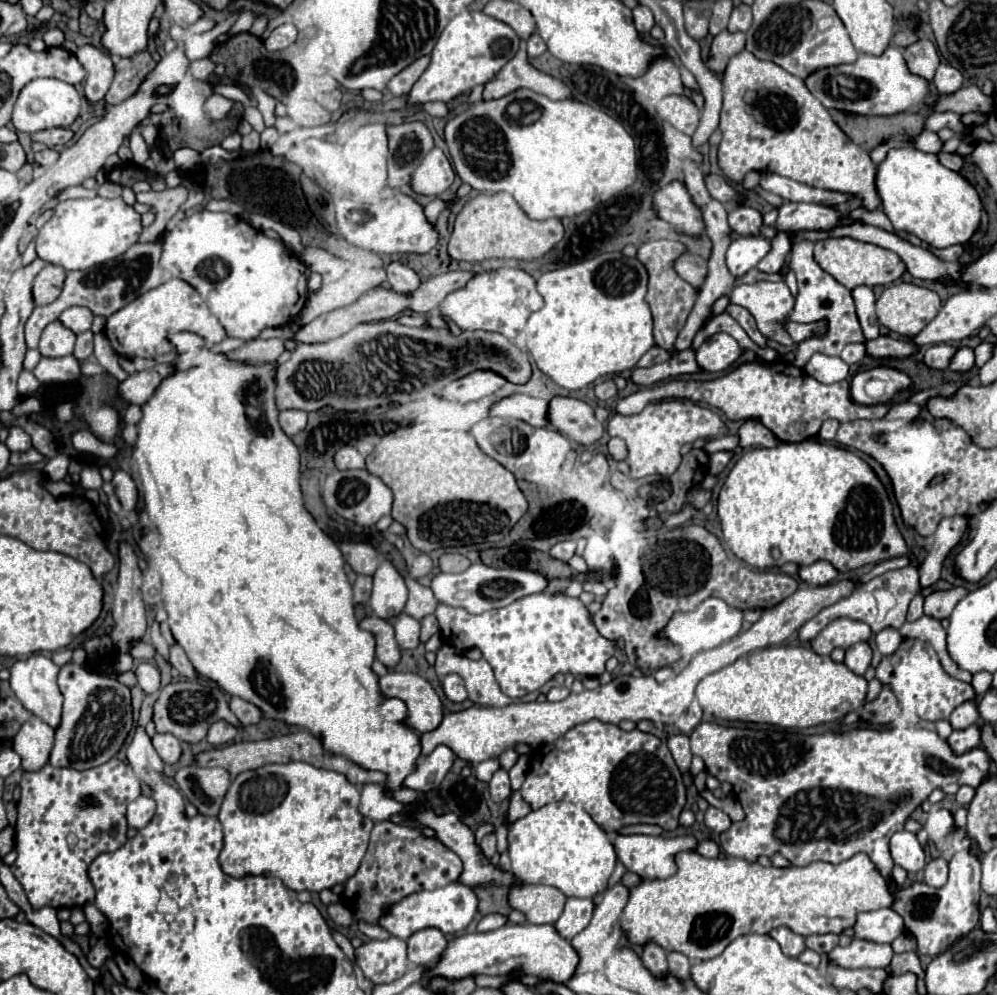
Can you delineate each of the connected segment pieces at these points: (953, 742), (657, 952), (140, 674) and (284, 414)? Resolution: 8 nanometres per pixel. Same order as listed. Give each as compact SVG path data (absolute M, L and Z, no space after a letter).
M973 725L973 727L961 729L961 731L953 731L949 735L947 743L949 743L949 747L951 747L951 751L955 755L963 755L963 753L967 753L967 751L971 751L971 749L975 749L979 745L979 735L981 733L979 733L977 725Z
M647 943L643 947L641 961L653 977L667 977L667 953L661 947L657 947L653 943Z
M141 661L135 667L135 675L137 675L137 683L145 693L157 693L161 687L161 675L157 671L157 667L149 661Z
M281 411L279 413L279 425L291 437L291 435L295 435L295 433L305 429L307 413L305 411Z

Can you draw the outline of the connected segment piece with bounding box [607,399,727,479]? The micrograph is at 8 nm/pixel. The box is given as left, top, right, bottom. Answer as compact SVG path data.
M665 399L657 403L649 403L641 413L637 415L613 415L607 421L607 433L611 437L621 437L627 441L629 455L627 465L631 467L629 475L633 479L647 477L647 475L671 475L677 471L681 463L681 447L685 443L693 443L697 439L715 439L723 433L727 433L727 427L723 419L693 401L685 399Z

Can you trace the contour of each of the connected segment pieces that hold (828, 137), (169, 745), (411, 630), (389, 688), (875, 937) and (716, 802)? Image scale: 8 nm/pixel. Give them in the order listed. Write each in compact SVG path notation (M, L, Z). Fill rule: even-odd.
M745 49L731 57L731 61L723 73L723 111L721 111L719 129L711 135L709 144L719 145L717 165L735 183L741 183L749 171L777 173L777 175L795 179L795 181L811 185L811 187L853 193L865 201L865 209L869 209L869 211L875 211L881 205L881 201L877 199L877 189L875 189L877 169L875 169L869 153L865 153L859 145L855 145L837 127L837 123L831 119L829 111L805 87L803 79L787 73L783 67L779 67L771 61L757 59L753 53L749 53Z
M157 733L153 737L153 747L159 753L159 757L169 765L173 765L173 763L177 763L181 759L181 741L177 737L173 737L173 735Z
M401 615L395 623L395 639L401 649L415 649L419 645L419 621L411 615Z
M389 671L379 679L381 695L391 699L401 699L407 705L409 717L405 725L417 733L433 731L443 719L443 707L435 689L415 673Z
M875 909L859 913L853 925L857 939L867 939L873 943L893 943L903 933L905 925L893 909Z
M703 791L701 795L709 801L709 805L713 805L713 807L725 811L725 813L731 817L731 821L741 821L741 819L745 817L741 805L737 803L737 799L733 799L733 795L727 795L725 799L717 799L717 797L715 797L713 793L709 793L709 791Z

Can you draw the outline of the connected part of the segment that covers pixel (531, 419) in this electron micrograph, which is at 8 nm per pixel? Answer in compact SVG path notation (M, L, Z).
M513 393L503 397L501 401L495 401L489 407L491 417L509 417L509 419L521 419L533 427L545 427L545 407L547 399L529 397L523 393Z

